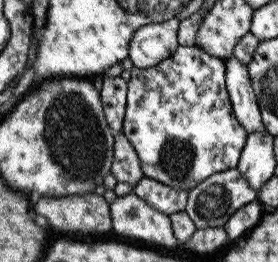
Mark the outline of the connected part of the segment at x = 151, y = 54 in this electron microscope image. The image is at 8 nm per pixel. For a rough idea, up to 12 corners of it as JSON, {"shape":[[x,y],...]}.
{"shape":[[180,20],[138,28],[129,44],[133,66],[170,58]]}

